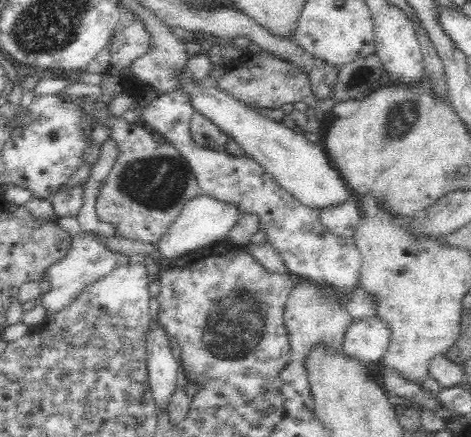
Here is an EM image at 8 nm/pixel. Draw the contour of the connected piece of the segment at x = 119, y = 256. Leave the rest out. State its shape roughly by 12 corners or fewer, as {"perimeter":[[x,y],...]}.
{"perimeter":[[98,233],[79,234],[68,255],[46,269],[39,297],[49,317],[129,264]]}

